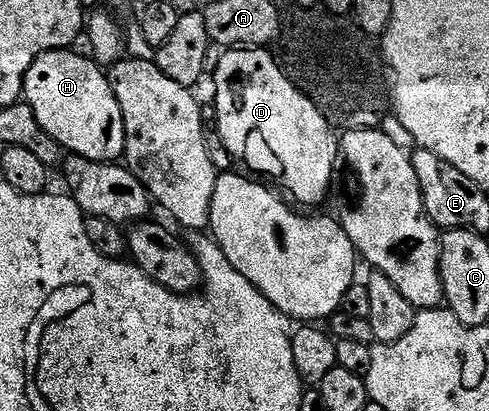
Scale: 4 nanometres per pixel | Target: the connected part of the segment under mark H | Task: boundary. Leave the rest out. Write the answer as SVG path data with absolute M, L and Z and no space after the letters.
M75 49L47 50L26 72L24 81L23 101L38 116L38 124L68 154L77 154L86 160L99 162L116 162L124 157L124 121L122 108L118 108L118 100L114 96L112 82L99 62L87 53L75 54Z

